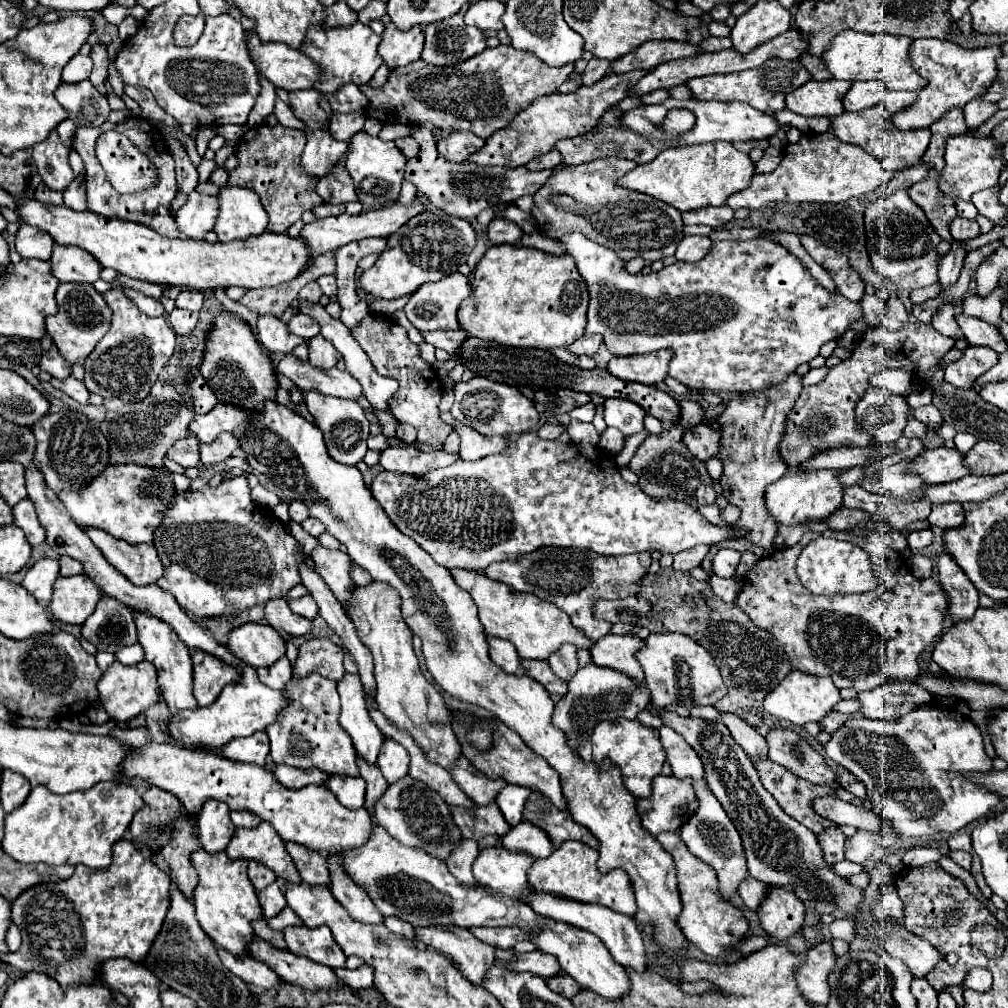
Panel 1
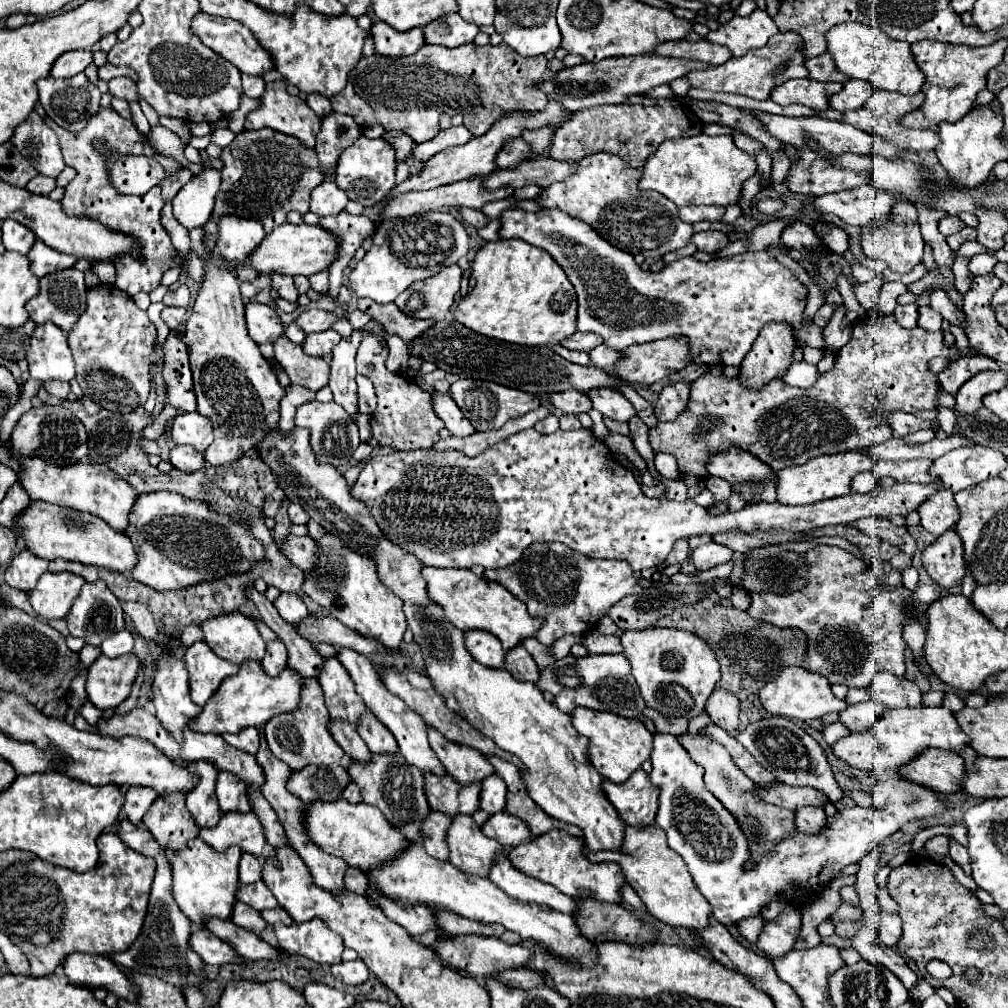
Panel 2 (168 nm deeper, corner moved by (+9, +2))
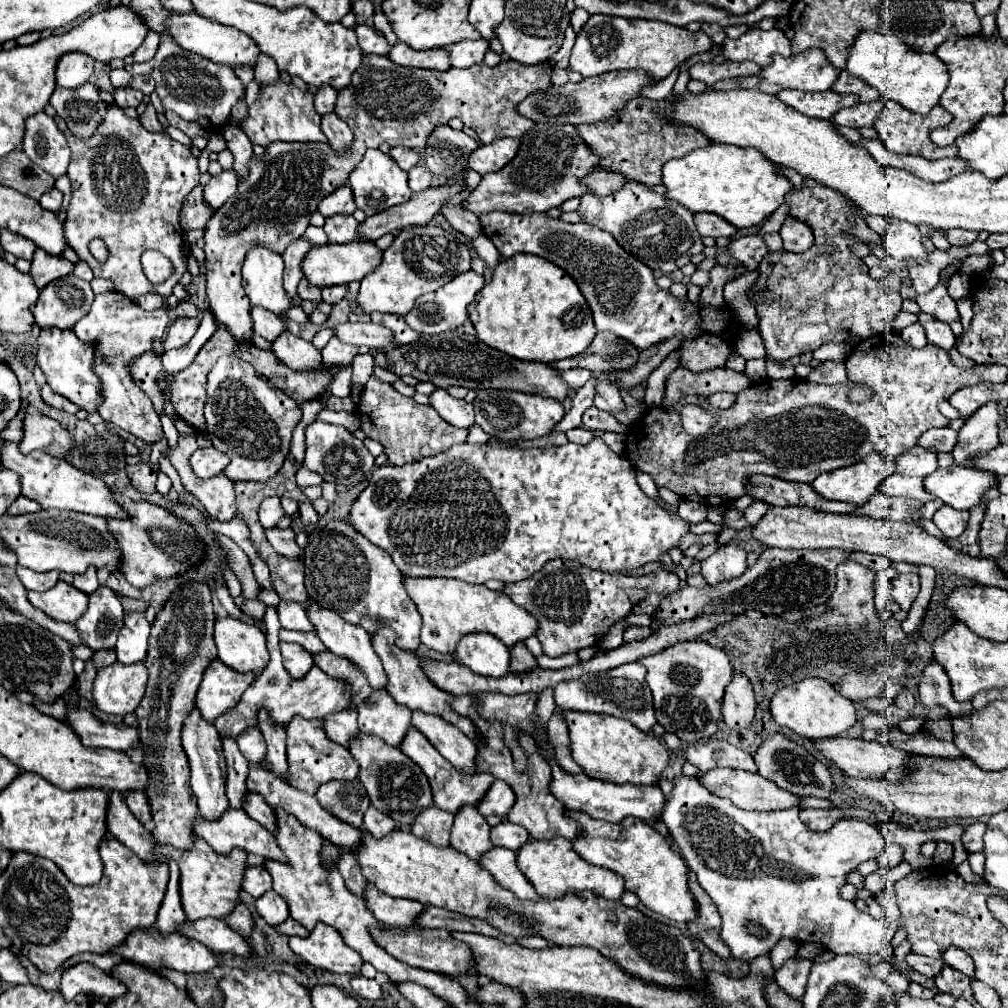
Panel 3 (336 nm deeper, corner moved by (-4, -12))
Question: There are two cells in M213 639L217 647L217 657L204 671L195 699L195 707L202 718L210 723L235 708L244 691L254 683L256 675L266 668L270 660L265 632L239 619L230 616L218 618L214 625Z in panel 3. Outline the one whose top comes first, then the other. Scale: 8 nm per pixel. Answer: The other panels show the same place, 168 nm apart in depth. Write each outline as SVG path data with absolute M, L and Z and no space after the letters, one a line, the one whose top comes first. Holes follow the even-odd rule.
M230 616L218 618L214 625L213 639L218 659L235 671L255 672L257 675L269 663L266 634L255 625Z
M216 657L204 671L195 707L206 722L214 723L226 711L235 708L255 678L255 672L235 671Z

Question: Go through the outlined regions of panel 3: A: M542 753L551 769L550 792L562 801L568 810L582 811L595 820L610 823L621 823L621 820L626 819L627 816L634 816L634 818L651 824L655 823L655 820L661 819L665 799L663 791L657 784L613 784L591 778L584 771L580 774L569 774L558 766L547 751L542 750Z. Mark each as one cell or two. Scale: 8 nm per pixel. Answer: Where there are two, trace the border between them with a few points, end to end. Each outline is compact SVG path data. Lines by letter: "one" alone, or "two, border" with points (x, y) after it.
A: one

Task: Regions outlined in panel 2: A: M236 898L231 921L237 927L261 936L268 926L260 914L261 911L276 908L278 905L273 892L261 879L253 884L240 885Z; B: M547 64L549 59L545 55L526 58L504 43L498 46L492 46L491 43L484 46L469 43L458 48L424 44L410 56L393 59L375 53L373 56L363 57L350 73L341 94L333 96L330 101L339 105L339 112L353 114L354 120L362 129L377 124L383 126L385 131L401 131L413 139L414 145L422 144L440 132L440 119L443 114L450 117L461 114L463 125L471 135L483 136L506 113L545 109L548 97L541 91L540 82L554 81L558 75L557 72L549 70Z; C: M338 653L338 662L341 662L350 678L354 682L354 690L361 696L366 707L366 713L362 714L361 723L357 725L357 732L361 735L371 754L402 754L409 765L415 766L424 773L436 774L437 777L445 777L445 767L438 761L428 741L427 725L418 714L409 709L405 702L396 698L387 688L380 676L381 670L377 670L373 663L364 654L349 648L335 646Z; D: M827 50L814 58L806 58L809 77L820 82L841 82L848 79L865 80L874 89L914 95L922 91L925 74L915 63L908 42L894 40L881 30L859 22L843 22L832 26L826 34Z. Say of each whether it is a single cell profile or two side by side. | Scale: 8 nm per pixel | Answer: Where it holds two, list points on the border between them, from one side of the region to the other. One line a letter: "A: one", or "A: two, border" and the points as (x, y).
A: two, border (237, 901), (242, 901), (260, 912)
B: one
C: two, border (366, 711), (370, 711), (392, 735), (397, 744), (398, 752)
D: two, border (826, 52), (829, 54), (834, 65), (847, 79)

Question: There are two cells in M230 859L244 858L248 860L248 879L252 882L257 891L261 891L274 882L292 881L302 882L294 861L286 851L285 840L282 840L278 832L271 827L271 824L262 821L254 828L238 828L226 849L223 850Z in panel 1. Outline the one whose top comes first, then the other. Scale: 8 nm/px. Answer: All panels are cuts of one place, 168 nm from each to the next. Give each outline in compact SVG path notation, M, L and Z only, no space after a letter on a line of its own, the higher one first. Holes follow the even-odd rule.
M265 821L254 828L238 828L223 851L230 859L244 858L265 864L282 883L303 881L286 851L285 840Z
M248 860L247 873L248 879L257 891L263 890L269 884L279 882L275 872L257 860Z

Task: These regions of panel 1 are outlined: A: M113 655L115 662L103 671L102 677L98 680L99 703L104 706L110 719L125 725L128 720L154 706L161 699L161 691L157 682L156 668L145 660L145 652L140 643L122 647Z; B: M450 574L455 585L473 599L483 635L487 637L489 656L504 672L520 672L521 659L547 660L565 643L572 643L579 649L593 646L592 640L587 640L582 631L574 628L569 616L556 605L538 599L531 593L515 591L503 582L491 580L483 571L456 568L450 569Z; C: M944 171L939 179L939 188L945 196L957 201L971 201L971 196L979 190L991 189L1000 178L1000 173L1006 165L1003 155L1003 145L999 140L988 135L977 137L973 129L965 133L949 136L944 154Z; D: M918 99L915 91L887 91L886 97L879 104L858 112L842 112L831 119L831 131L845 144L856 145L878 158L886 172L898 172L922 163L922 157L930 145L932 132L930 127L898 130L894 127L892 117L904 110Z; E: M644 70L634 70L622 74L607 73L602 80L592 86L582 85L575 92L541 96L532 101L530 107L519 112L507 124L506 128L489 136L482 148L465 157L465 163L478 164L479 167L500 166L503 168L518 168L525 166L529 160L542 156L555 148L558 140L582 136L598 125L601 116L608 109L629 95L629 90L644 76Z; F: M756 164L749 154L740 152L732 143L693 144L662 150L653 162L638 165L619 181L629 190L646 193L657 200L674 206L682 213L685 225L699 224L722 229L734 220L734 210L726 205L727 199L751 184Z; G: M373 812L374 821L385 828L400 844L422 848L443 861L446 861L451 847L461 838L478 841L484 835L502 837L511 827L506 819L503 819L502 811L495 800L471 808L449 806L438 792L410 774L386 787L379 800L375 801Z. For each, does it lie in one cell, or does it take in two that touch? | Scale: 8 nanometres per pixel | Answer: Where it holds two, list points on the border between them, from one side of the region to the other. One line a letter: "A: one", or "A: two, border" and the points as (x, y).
A: two, border (144, 659), (133, 664), (115, 661)
B: two, border (487, 637), (494, 636), (507, 639), (514, 646), (514, 650), (520, 659)
C: one
D: one
E: one
F: two, border (725, 205), (705, 205), (696, 209), (689, 209), (683, 213)
G: two, border (449, 806), (450, 815), (463, 837)

